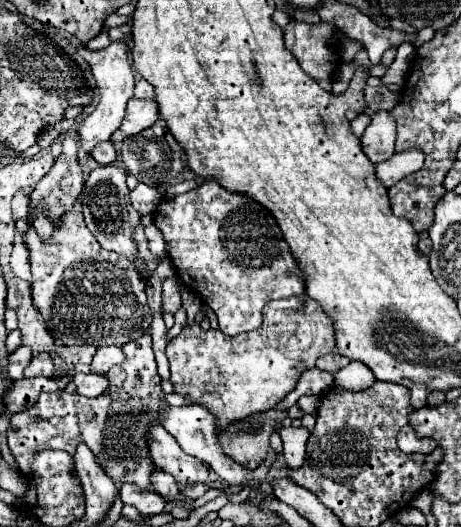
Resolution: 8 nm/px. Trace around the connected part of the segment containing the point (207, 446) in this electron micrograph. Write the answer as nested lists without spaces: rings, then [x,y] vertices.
[[[187,405],[187,407],[173,407],[173,409],[167,409],[163,415],[161,415],[161,425],[177,439],[177,443],[193,457],[197,457],[199,461],[203,461],[205,465],[209,465],[217,475],[219,479],[227,481],[229,485],[243,485],[247,483],[249,479],[249,471],[243,469],[239,463],[235,463],[233,459],[229,459],[219,443],[215,441],[215,427],[217,427],[217,417],[211,415],[211,411],[207,409],[201,409],[201,405]]]

